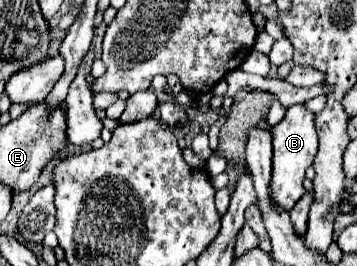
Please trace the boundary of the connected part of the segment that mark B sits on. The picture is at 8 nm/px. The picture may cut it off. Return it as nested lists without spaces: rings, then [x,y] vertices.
[[[293,105],[287,109],[287,115],[281,123],[277,123],[273,131],[273,171],[271,171],[271,201],[283,209],[291,211],[295,201],[303,197],[303,179],[305,169],[311,167],[313,157],[317,153],[317,131],[313,123],[313,113],[305,109],[305,105]]]

